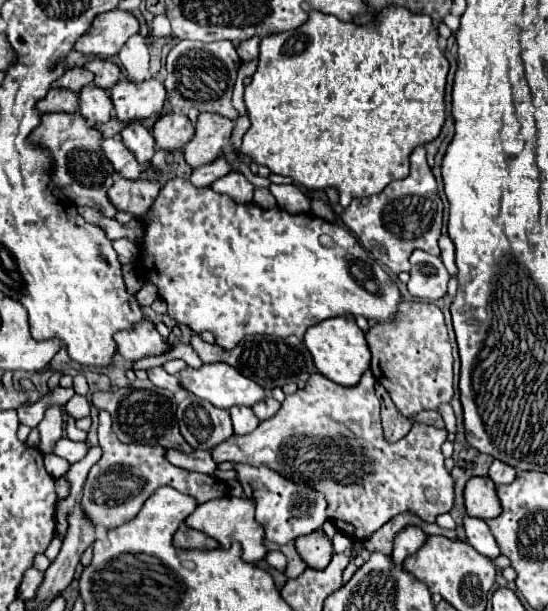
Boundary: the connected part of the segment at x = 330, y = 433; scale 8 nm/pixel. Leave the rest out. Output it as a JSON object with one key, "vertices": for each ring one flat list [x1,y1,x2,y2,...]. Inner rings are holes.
{"vertices":[[367,369,357,387,341,387,321,373,313,373,305,387,293,395,287,395,275,417,261,421,259,427,247,435,233,435,225,443,211,449,217,463,237,461,247,465,265,465,293,483,303,483,323,493,327,499,327,515,347,537,367,541,383,523,403,511,419,515,423,521,433,523,439,513,447,513,453,507,453,479,445,469,441,445,447,439,447,429,437,429,425,423,415,423,413,429,399,441,385,441,379,399,375,395,375,377]]}

